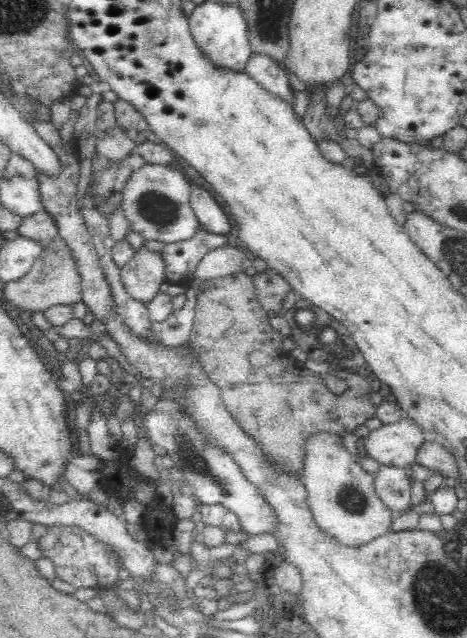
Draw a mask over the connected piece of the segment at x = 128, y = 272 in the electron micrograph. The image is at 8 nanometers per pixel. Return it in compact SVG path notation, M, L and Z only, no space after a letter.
M144 248L125 266L120 267L120 277L128 295L147 305L165 282L162 249L154 252Z

